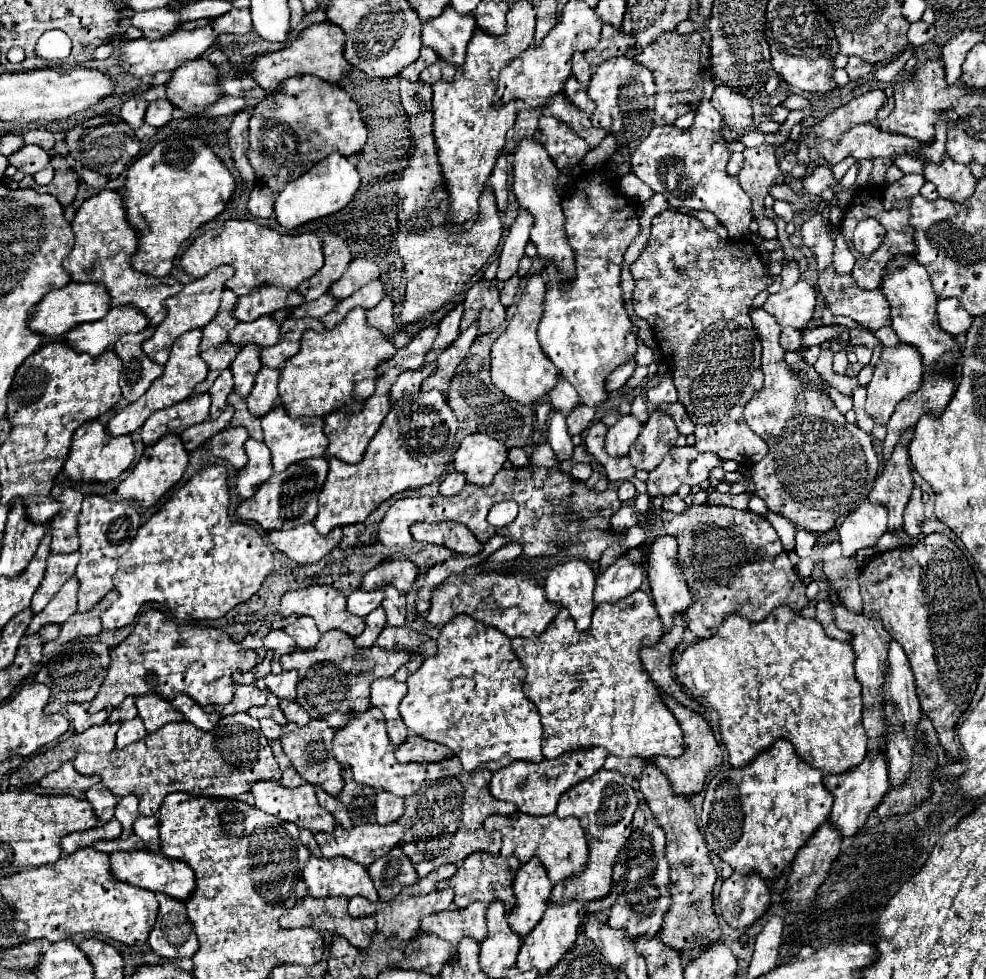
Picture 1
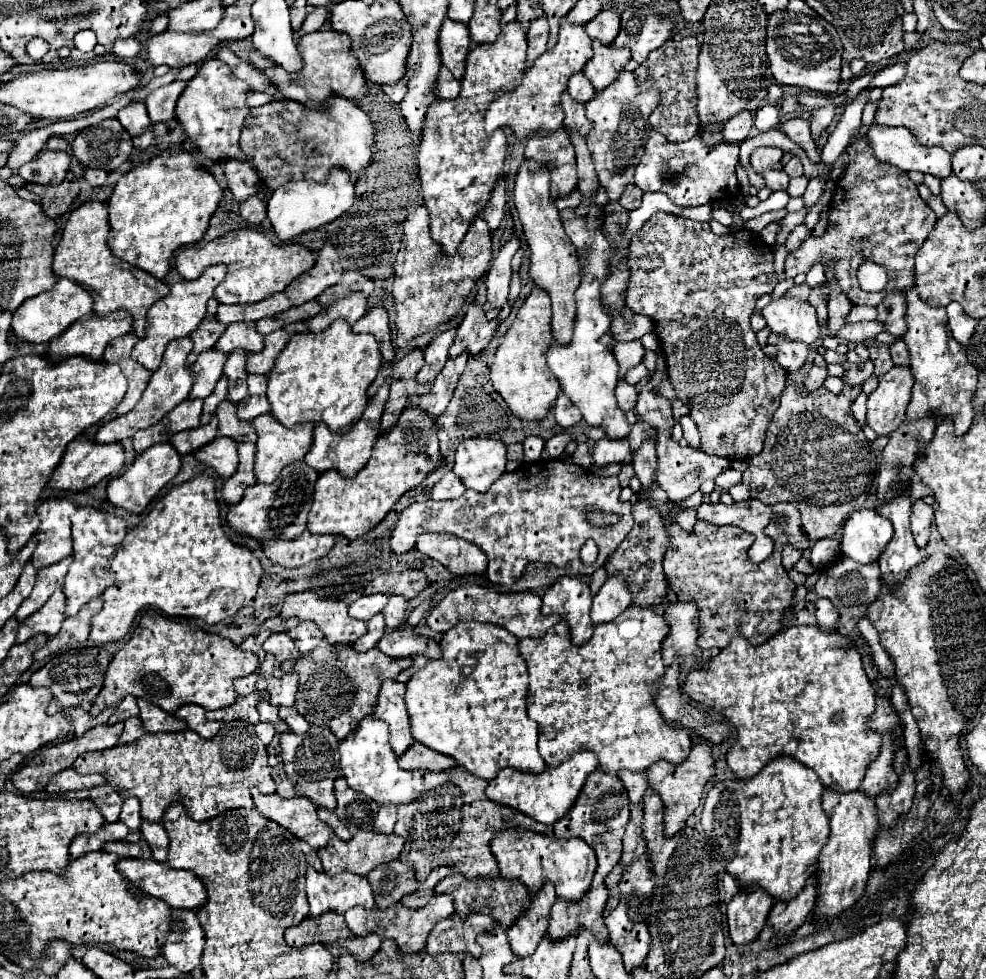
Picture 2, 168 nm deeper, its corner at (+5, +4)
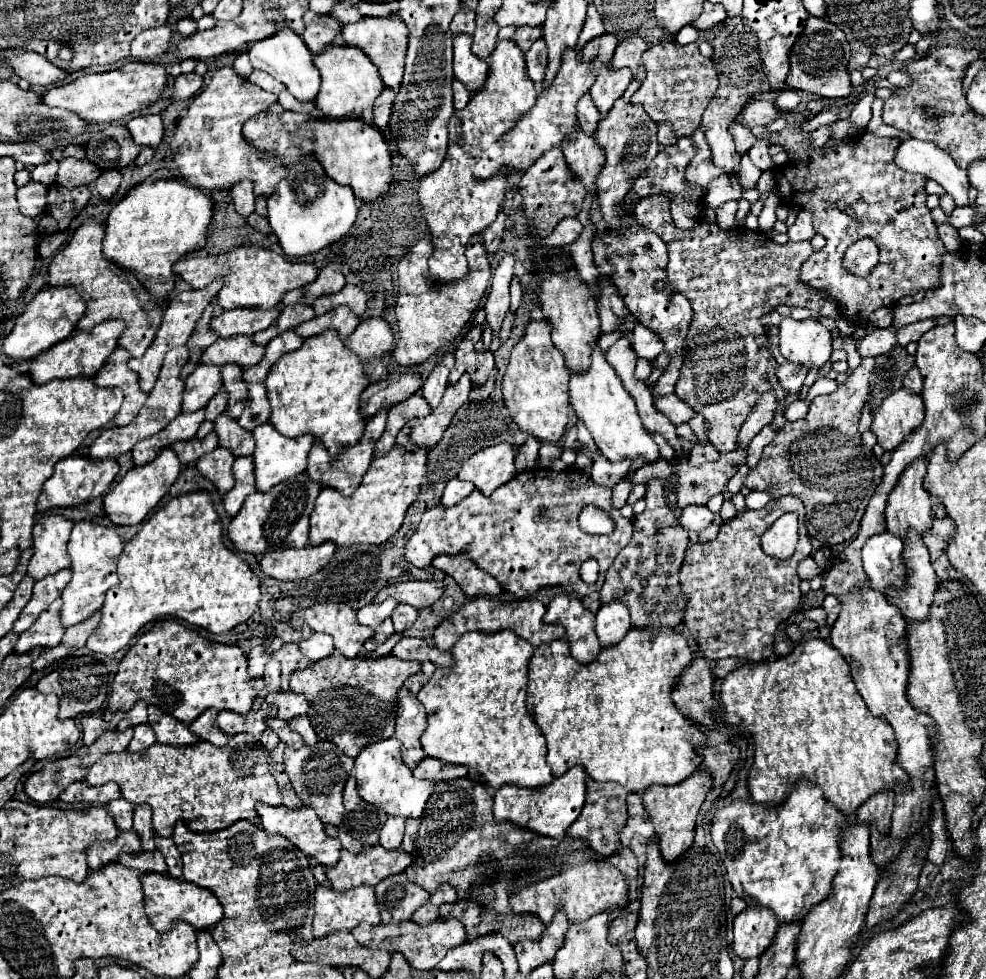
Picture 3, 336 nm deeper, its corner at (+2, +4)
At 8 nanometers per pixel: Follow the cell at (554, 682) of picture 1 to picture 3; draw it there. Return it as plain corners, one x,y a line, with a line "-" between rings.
631,629
625,639
621,641
621,645
615,645
615,647
609,647
609,649
603,649
597,657
597,661
593,661
591,665
581,665
577,663
571,653
569,653
569,643
565,639
561,641
553,641
553,643
545,643
545,645
539,645
535,649
535,655
531,657
531,663
529,663
529,689
527,689
527,709
531,713
531,717
535,719
537,727
541,729
541,733
545,735
547,739
547,763
553,771
555,777
561,777
563,773
567,773
571,767
575,765
581,765
585,767
587,775
593,779
593,781
599,781
599,783
607,783
607,781
613,781
613,783
619,783
623,785
629,793
639,793
639,791
645,791
647,787
651,785
677,785
681,781
685,781
691,773
697,771
701,759
697,755
697,747
701,745
701,741
705,741
707,745
707,739
701,735
701,731
697,729
697,725
693,725
693,721
685,719
673,699
671,699
671,691
673,687
677,685
677,677
683,675
685,667
689,667
693,661
693,651
687,643
687,639
675,631
675,629
661,629
659,633
653,633
649,629

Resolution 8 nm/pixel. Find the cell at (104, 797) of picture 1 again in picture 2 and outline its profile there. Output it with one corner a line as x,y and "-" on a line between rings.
104,783
100,787
92,787
90,789
90,801
98,807
98,811
102,813
102,817
106,821
118,821
122,797
108,783

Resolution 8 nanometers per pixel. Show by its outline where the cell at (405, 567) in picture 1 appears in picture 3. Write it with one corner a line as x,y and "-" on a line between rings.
403,581
381,589
373,601
383,603
387,597
393,597
399,603
407,603
415,609
425,609
431,607
443,595
443,591
445,585
441,581

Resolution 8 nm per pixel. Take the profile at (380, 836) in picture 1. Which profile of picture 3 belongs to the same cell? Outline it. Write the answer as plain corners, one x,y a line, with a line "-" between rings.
379,845
365,847
361,853
349,853
341,849
341,859
335,867
325,869
337,893
343,893
357,885
375,887
379,881
403,873
413,863
413,857
401,849
387,851

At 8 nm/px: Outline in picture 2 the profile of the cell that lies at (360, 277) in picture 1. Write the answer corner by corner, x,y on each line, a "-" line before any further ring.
344,271
336,285
328,287
322,295
318,295
318,301
322,303
322,307
328,307
352,291
364,291
366,295
370,295
374,291
374,281
364,277
360,271

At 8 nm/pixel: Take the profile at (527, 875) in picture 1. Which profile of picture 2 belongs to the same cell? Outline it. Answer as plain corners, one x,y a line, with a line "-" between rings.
546,881
530,901
530,907
522,911
522,915
514,921
512,927
506,929
506,935
510,939
510,947
516,957
526,957
534,951
534,945
546,935
548,931
548,913
550,905
554,903
556,893
554,885

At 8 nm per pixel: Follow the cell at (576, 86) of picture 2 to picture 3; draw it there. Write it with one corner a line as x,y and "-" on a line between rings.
585,93
585,97
581,97
577,109
579,109
579,127
581,127
581,131
587,133
587,135
595,135
597,125
601,121
601,113
597,113
597,107
593,105
589,93

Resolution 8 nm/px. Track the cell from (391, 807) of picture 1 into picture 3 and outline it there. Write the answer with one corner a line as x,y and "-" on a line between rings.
389,817
385,821
381,833
379,833
379,845
385,847
387,851
399,849
403,833
405,833
405,819
401,819
401,817

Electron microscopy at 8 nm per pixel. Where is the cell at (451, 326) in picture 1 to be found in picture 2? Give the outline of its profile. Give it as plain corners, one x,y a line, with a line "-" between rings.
446,329
442,333
438,333
428,343
428,347
424,349
424,355
426,355
424,367
416,375
418,383
426,383
426,381
432,383
434,381
434,377
442,369
442,363
446,363
446,359
448,359
448,349
450,349
450,345
454,341
454,333
456,333
456,329

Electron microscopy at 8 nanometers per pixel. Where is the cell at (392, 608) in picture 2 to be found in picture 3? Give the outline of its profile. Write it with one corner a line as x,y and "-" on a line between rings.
397,605
397,609
393,611
393,625
395,625
395,631
397,633
403,633
403,631
407,631
407,629
411,629
413,627
413,623
415,623
415,619
417,619
417,615
419,615
419,611
417,609
413,609
411,605

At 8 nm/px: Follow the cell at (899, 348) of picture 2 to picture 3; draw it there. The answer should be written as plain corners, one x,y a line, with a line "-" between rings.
913,367
913,369
907,373
907,377
905,377
903,385
905,385
905,389
909,389
911,393
921,395
921,389
923,389
923,379
921,379
921,375
919,375
919,369
917,369
917,367

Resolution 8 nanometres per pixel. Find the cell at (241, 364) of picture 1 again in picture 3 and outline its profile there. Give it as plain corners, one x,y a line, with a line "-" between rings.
239,365
221,367
221,383
223,391
229,395
227,415
237,421
247,403
247,385
241,381
241,367

